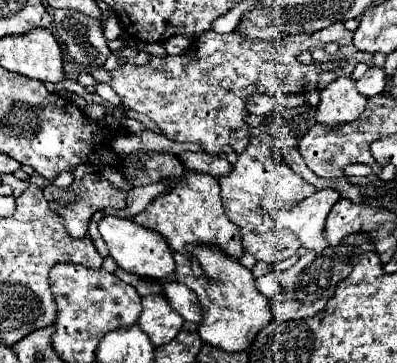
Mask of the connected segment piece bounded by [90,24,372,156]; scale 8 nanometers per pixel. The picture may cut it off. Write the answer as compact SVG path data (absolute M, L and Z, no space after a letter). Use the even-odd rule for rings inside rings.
M332 24L312 36L296 34L274 42L248 40L240 32L218 34L208 30L200 34L200 38L196 38L180 56L150 56L150 62L142 66L124 64L114 72L94 68L90 70L90 76L94 76L96 82L106 82L112 86L128 108L154 120L170 140L200 144L204 152L216 156L224 146L232 146L236 154L242 154L252 140L252 128L246 122L248 96L278 92L308 94L310 90L322 90L340 74L350 74L356 62L366 62L368 66L372 64L370 54L354 48L352 32L346 30L344 24ZM328 42L340 44L336 60L346 60L344 66L322 72L316 66L304 66L298 62L300 52L310 52L316 62L332 60L332 56L328 58L322 50Z

